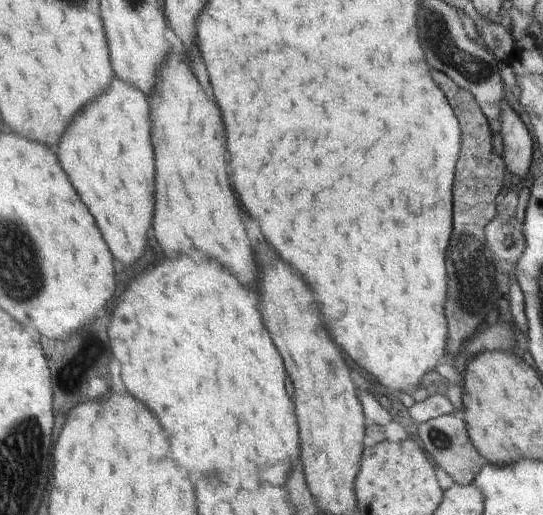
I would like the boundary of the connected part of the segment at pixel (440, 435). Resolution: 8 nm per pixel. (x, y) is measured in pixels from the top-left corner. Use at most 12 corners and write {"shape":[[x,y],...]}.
{"shape":[[462,415],[418,424],[431,459],[453,482],[472,485],[487,460]]}

